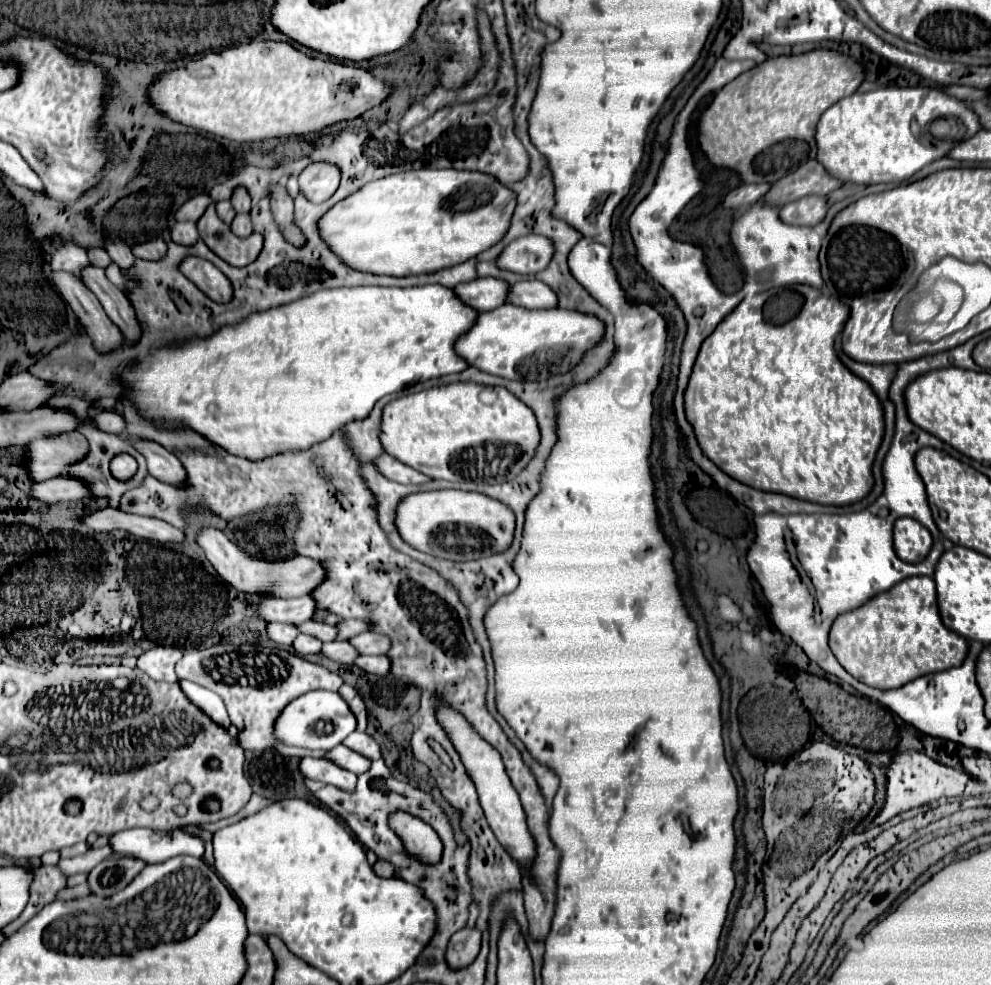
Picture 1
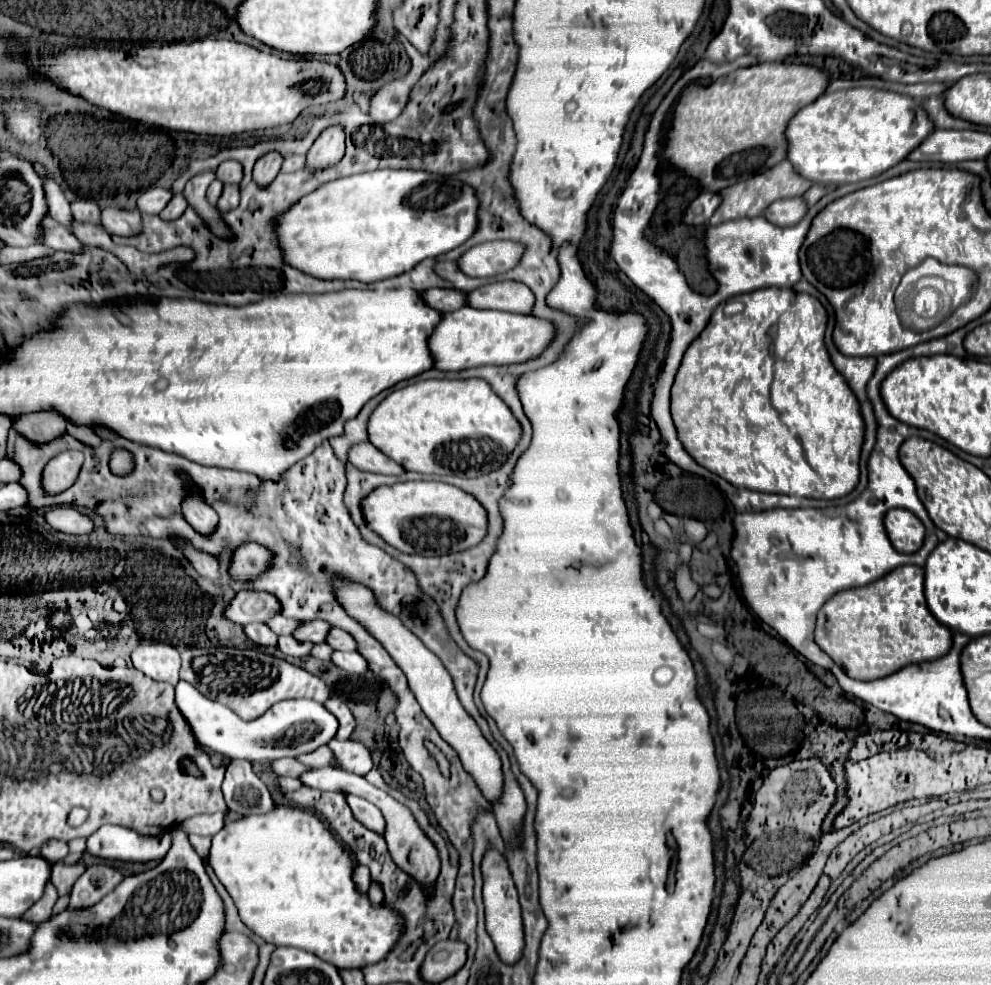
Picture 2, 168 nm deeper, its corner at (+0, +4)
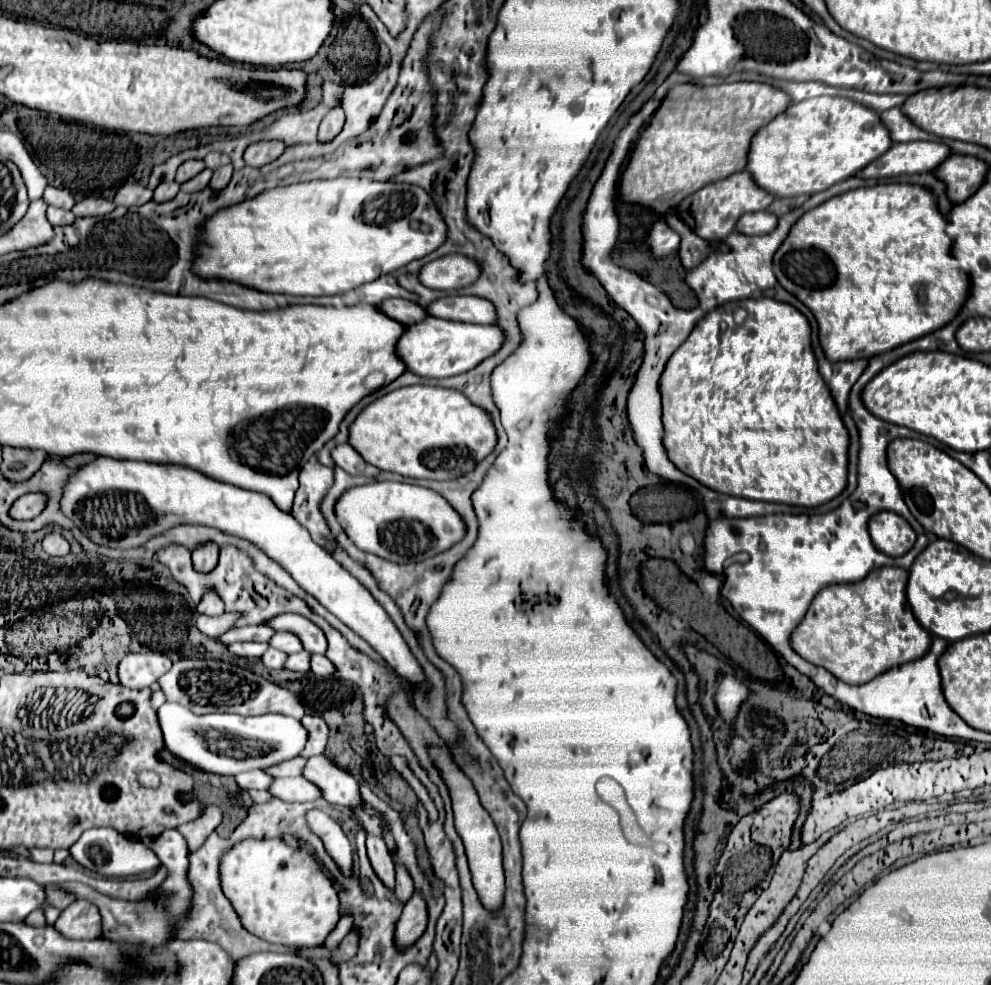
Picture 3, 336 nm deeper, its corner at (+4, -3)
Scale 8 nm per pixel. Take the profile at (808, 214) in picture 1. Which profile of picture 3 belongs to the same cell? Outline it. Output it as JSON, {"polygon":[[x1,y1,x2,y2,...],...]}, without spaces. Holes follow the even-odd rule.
{"polygon":[[749,212,737,220,735,232,745,234,745,236,757,236,757,234,769,234,769,230,773,230,773,226,777,226,775,214,771,214,771,212]]}

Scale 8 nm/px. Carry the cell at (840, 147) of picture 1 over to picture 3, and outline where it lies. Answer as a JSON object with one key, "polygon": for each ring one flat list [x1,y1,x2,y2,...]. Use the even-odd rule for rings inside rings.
{"polygon":[[819,96,809,98,797,104,791,104,785,112,781,112,777,118,773,118,769,124,761,126,749,144,747,152,747,164,745,170,751,174,753,182,763,188,765,192,777,196,777,198,789,198,789,196,801,196,801,194,815,194,821,190,827,190,829,186,851,178,861,166,867,166,873,162,873,158,879,158,885,150,891,146,889,132,885,126,881,126,879,116,849,100,849,98,837,98,837,96]]}

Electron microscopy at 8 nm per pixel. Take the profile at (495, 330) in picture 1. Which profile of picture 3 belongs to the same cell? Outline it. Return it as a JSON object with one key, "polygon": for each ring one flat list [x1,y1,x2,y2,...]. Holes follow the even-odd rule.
{"polygon":[[425,318,405,328,401,338,397,340,395,352,413,374,425,378,449,378,453,374,471,370,471,366,477,366,477,362,493,354,493,350,497,350,501,342,503,334,497,330,497,326,469,326,461,322]]}

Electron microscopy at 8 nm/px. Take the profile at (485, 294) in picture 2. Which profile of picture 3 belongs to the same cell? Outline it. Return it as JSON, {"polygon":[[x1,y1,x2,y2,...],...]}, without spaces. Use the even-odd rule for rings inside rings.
{"polygon":[[445,296,431,302,425,312,435,318,469,322,469,324,493,324,493,306,477,296]]}

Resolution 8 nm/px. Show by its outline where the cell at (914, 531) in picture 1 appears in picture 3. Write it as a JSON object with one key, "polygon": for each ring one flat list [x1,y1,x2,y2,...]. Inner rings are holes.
{"polygon":[[877,512,869,518,869,536,887,556,903,556,915,544,915,530,895,512]]}

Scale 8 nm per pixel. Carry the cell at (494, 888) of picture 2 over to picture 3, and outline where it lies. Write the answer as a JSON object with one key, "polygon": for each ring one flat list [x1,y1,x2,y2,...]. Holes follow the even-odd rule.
{"polygon":[[429,744,429,756,431,756,433,764,437,766,437,770,439,770,441,778,449,790,453,816,455,816,455,830,465,844,469,868,473,874,473,886,475,886,481,902,485,902,485,908,497,910,497,906,503,902,503,892,505,892,505,876,503,876,503,866,501,866,501,840,499,840,497,828,495,828,489,812,481,806,473,782,457,766,457,762,449,754,449,750,435,746,435,744]]}

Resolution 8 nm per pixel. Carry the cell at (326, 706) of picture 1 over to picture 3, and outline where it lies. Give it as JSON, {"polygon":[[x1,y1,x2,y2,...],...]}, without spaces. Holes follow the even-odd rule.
{"polygon":[[165,702,157,710,157,718,163,732,165,750,169,750,175,758,187,762,193,768,203,770,207,766,207,772,219,776,235,776,239,772,257,768,265,770,273,764,295,758,303,750,307,738,307,732,299,720,281,714,265,714,253,718,243,718,237,714,195,716,185,706],[205,732,225,732,225,738,217,738,217,746,209,746,205,740],[253,742,257,742,259,746,255,746]]}

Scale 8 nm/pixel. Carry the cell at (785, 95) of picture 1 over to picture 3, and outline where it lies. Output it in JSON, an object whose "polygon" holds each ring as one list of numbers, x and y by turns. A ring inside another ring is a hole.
{"polygon":[[733,82,719,86,673,86,667,92,663,104,653,114,651,124,639,134,629,154,629,162,617,180,617,200,625,204,641,204,655,214,673,212,677,202,693,194,693,190,699,190,709,182,717,182,717,178,725,178,725,174,741,170,741,166,745,166,745,146,749,144,753,130,757,130,757,126,765,126,765,122,781,114,785,106,789,106,789,96,761,82]]}

